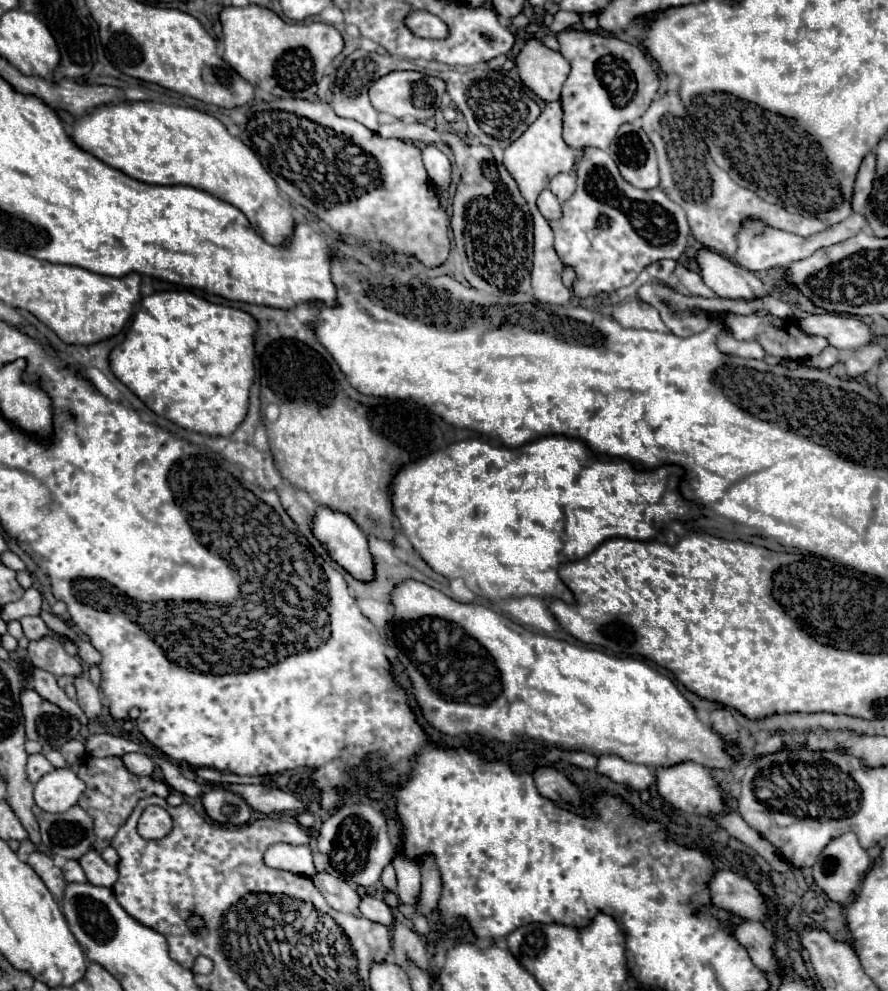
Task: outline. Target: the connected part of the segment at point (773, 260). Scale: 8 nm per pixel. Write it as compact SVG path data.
M853 214L849 216L847 220L831 226L829 230L825 232L819 232L819 234L813 234L813 236L797 236L797 234L791 234L791 232L785 232L785 230L777 230L773 226L769 226L767 222L759 220L759 218L747 218L743 224L741 224L741 230L737 234L737 252L733 256L735 264L739 264L741 268L747 268L751 272L763 272L763 270L769 270L769 268L777 268L777 266L789 266L791 262L797 262L797 260L803 260L803 258L809 258L815 250L819 248L825 248L825 246L833 246L845 238L851 238L853 234L857 234L859 230L863 230L867 226L865 218L859 216L859 214Z

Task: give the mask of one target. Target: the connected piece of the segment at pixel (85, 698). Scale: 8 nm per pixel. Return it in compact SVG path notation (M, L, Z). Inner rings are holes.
M81 674L81 676L75 676L75 690L77 690L77 702L79 706L85 710L85 714L95 720L101 712L101 696L99 696L99 688L91 684L91 680Z

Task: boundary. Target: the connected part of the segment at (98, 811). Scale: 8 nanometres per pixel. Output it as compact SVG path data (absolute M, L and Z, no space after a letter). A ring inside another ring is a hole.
M87 756L79 766L79 778L85 782L85 792L79 798L79 806L95 820L95 834L97 834L97 846L95 850L101 852L111 844L111 838L117 834L119 826L111 824L111 816L119 816L121 820L127 820L133 808L141 798L147 798L151 794L155 796L169 796L169 788L163 782L155 782L153 778L131 774L123 760L117 756L111 758L95 758Z

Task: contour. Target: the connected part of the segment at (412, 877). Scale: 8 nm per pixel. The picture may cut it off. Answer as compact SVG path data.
M397 854L395 860L395 870L397 870L397 896L403 904L417 904L419 894L421 894L421 874L419 874L419 864L411 862L403 854Z

